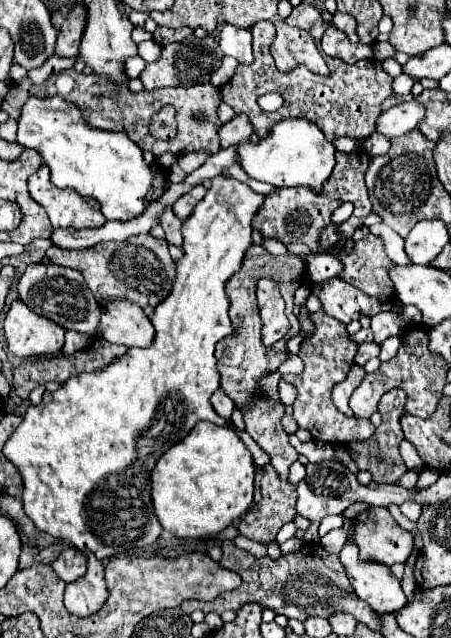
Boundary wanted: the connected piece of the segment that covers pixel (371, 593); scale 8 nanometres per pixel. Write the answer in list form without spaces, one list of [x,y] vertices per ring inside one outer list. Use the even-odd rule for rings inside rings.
[[[347,518],[343,522],[343,530],[347,532],[347,544],[339,554],[339,560],[347,572],[347,578],[355,590],[355,594],[365,600],[375,612],[379,614],[387,614],[387,612],[397,612],[399,608],[403,608],[407,604],[407,596],[401,590],[399,580],[393,576],[393,572],[389,570],[389,566],[381,566],[381,562],[361,562],[359,558],[359,550],[357,544],[353,542],[353,530],[355,530],[355,520]]]

